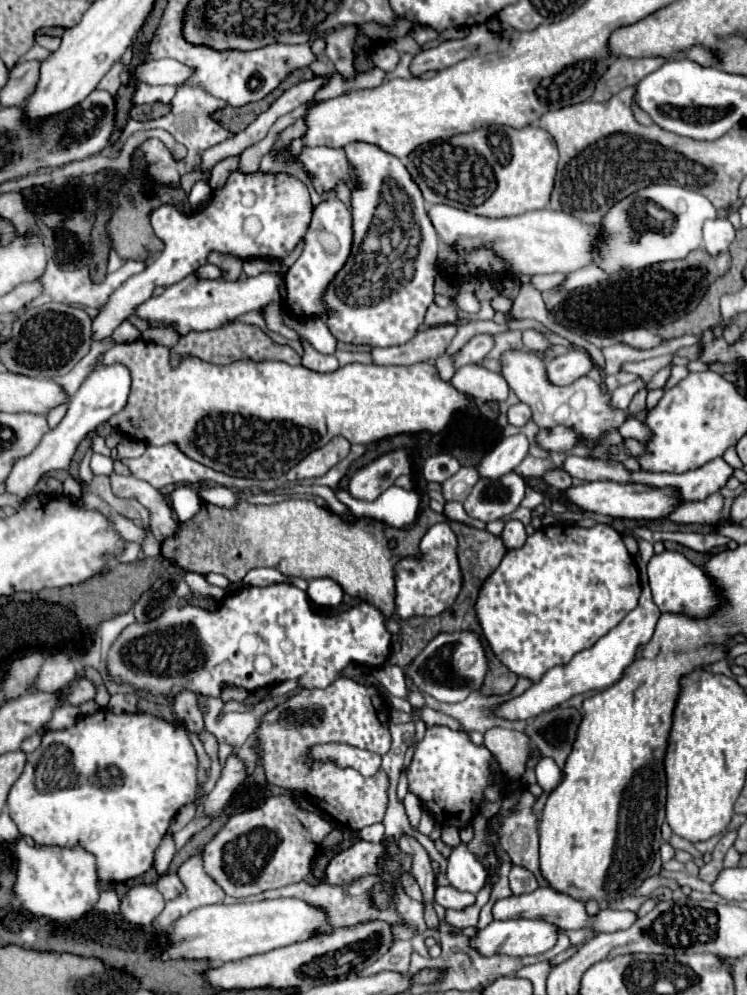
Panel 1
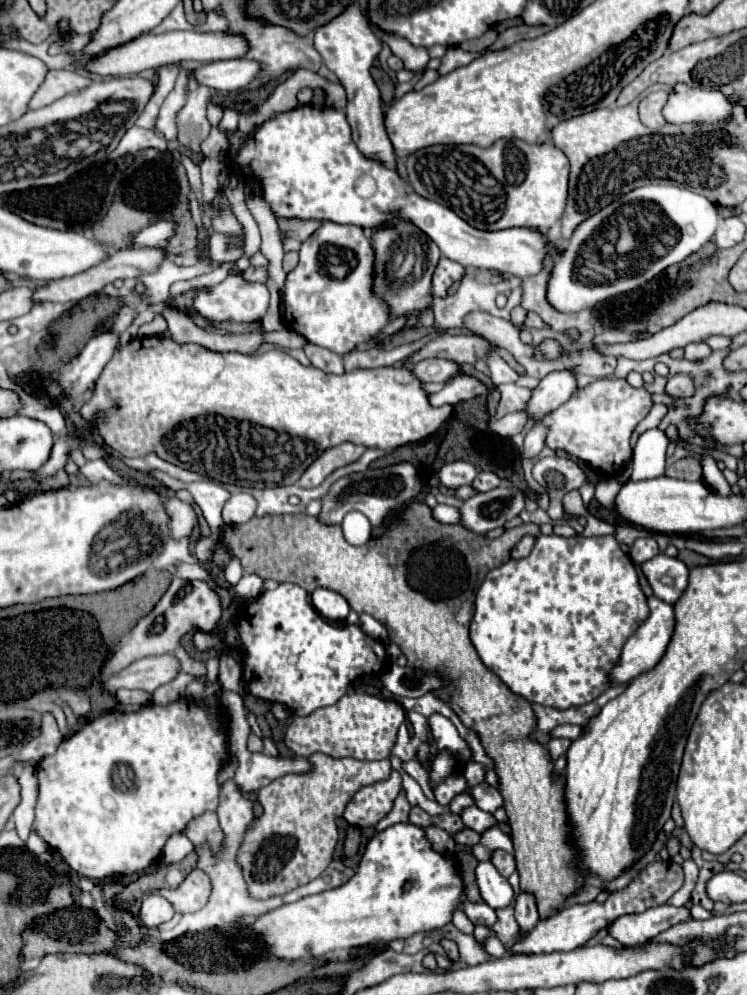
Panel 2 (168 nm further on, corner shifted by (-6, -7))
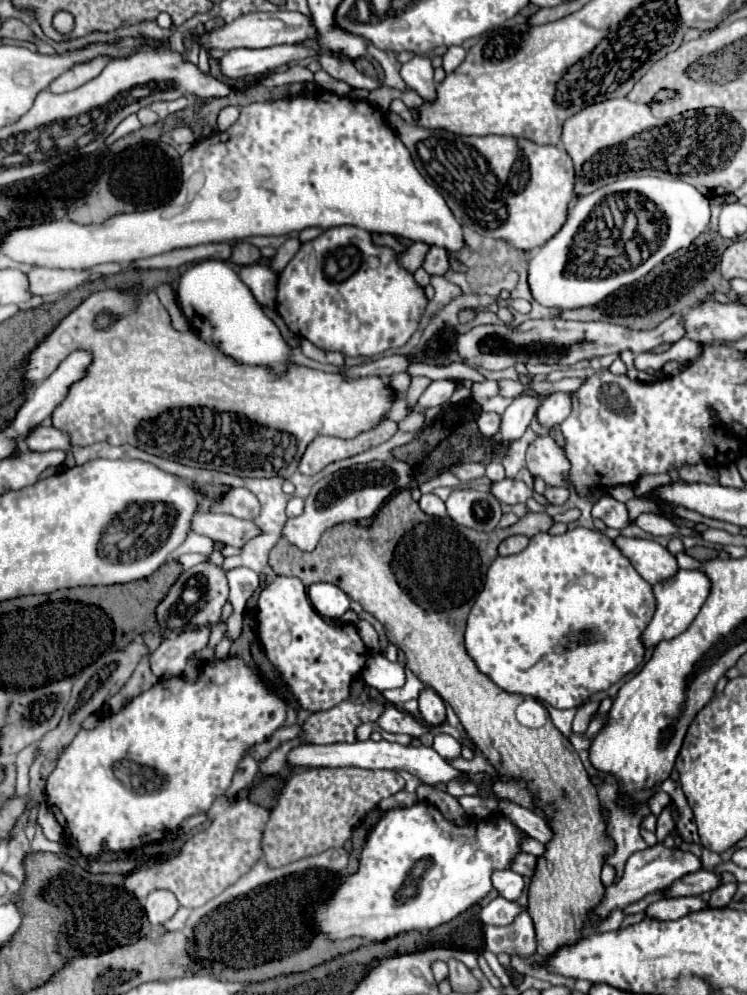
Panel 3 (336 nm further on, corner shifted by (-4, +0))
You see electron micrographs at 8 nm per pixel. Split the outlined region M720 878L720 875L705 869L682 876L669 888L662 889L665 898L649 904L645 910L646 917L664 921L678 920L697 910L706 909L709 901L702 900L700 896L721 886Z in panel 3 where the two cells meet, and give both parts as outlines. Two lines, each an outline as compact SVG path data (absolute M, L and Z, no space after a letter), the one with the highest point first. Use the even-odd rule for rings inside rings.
M705 869L698 870L693 874L682 876L673 882L669 888L662 889L666 898L679 898L687 896L701 896L701 894L717 889L721 886L721 876L707 872Z
M687 896L679 898L664 898L652 902L646 908L646 917L658 920L678 920L697 910L709 907L709 901L704 901L700 896Z

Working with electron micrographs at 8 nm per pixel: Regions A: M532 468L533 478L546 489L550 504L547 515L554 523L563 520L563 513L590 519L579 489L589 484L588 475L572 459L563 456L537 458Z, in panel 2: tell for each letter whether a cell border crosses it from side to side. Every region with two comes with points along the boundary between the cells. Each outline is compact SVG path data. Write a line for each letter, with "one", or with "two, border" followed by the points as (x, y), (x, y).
A: two, border (578, 490), (571, 489), (563, 496), (561, 500), (563, 512)

